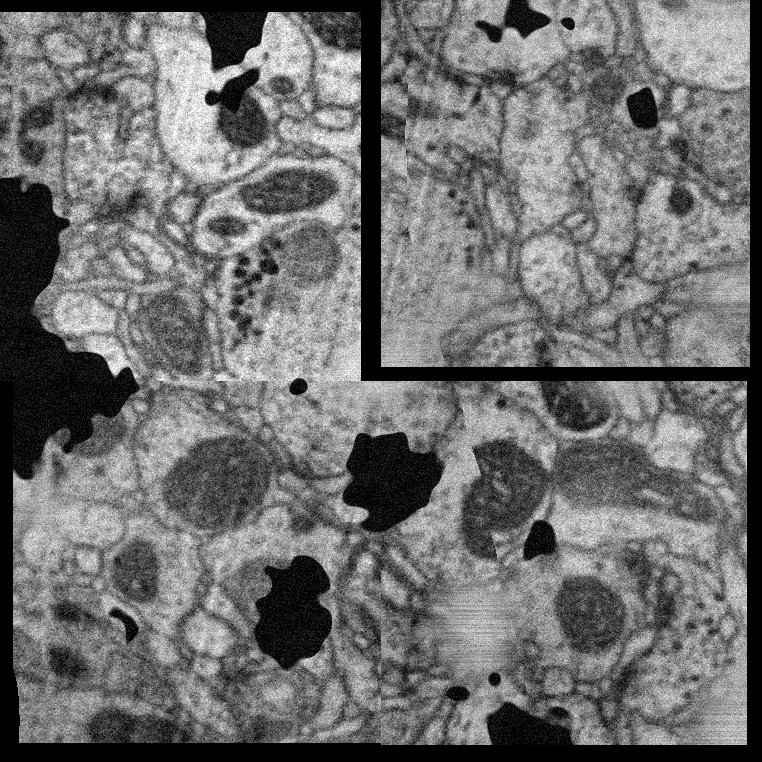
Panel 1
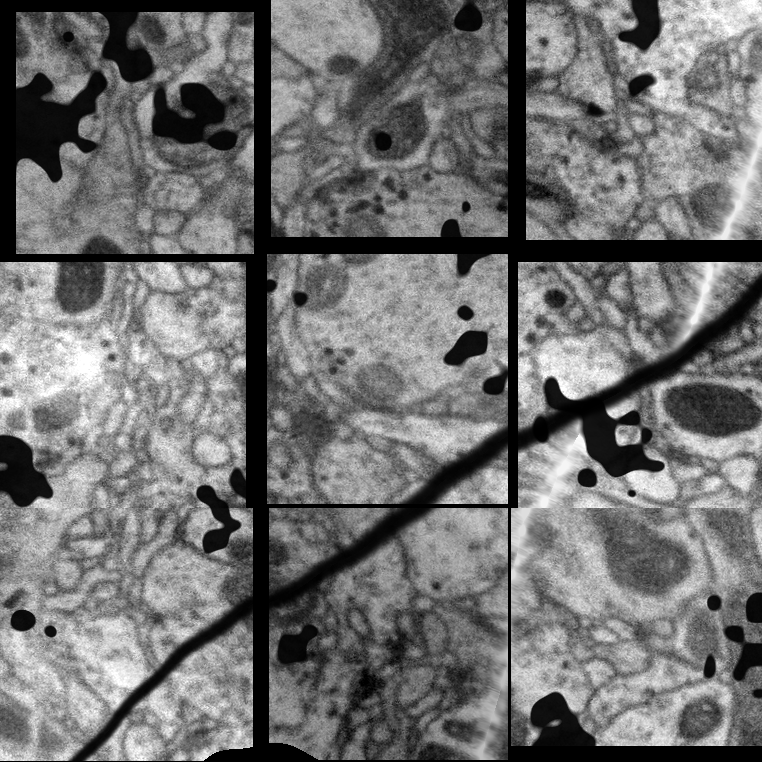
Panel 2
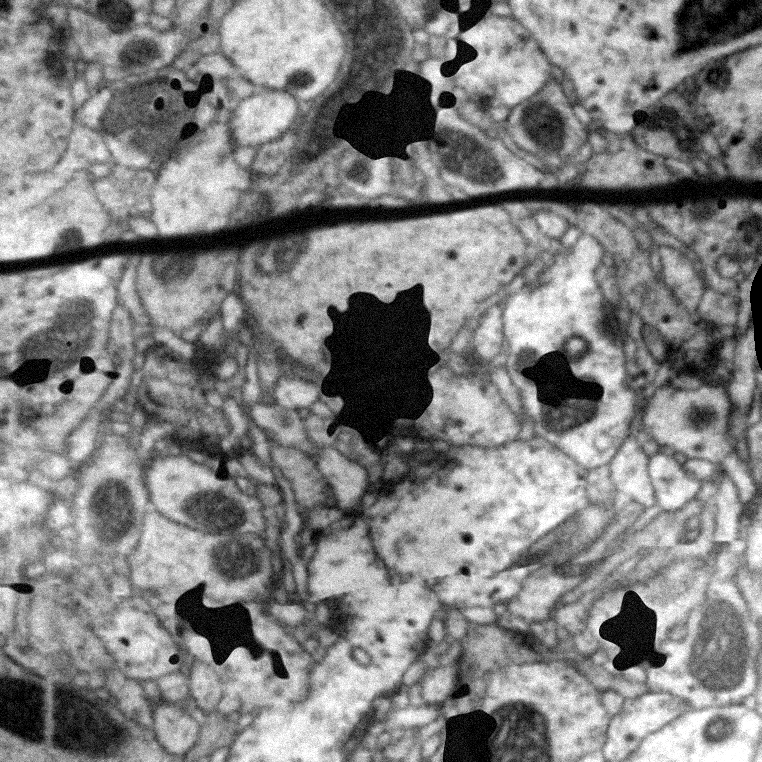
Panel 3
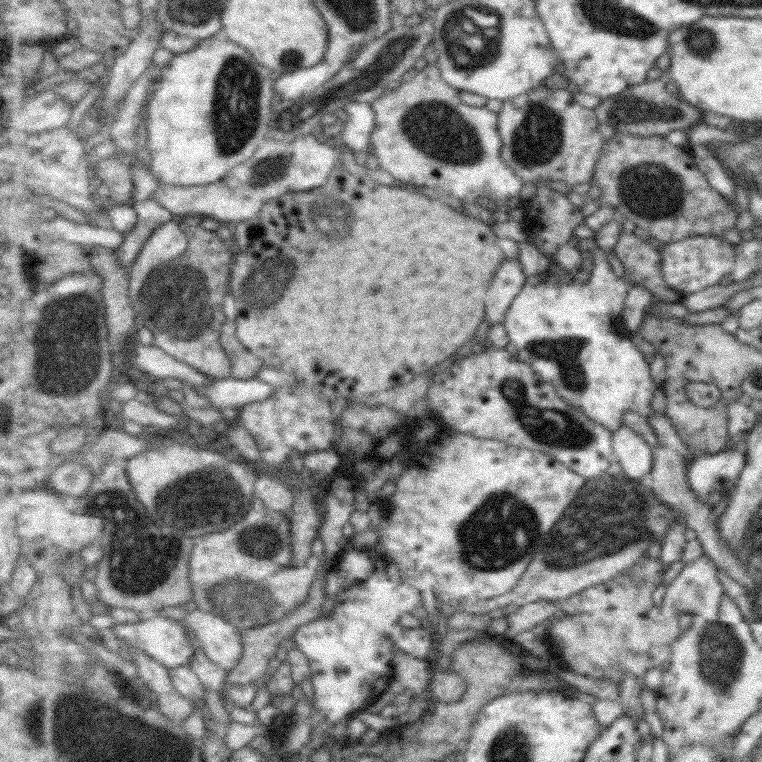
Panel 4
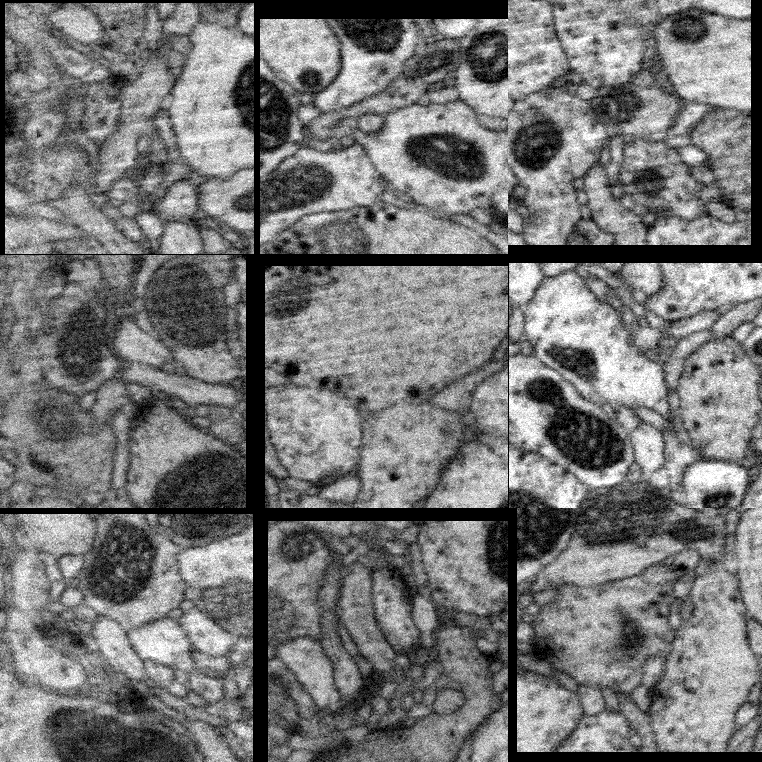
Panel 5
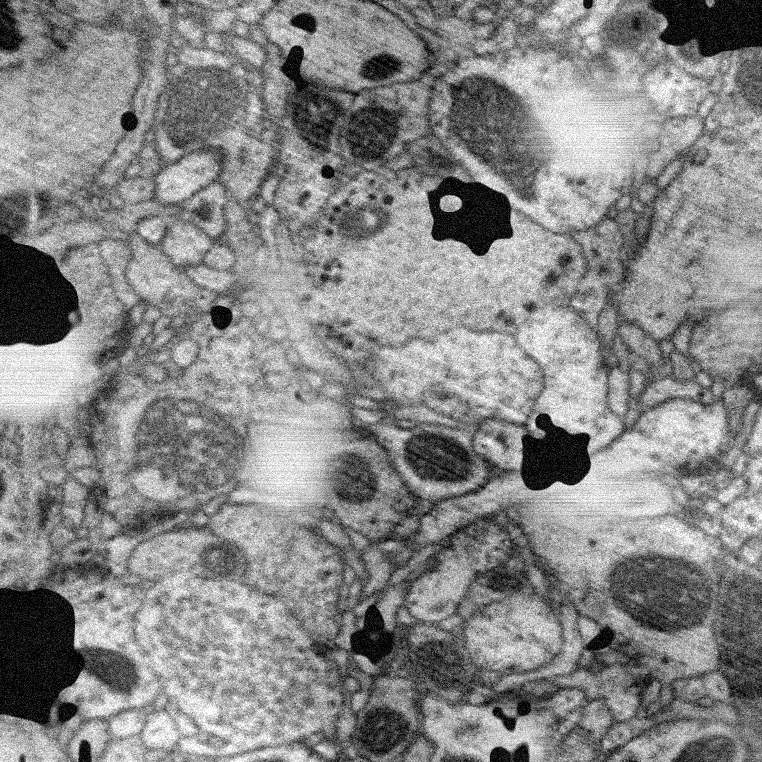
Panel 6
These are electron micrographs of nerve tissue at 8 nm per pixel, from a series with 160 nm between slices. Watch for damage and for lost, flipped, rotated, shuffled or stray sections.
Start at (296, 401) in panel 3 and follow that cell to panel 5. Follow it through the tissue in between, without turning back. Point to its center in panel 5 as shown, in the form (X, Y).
(195, 392)

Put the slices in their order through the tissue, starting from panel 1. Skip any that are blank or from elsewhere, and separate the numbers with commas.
1, 5, 4, 3, 2, 6

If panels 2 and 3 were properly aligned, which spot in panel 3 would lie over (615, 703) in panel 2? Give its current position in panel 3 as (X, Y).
(631, 729)

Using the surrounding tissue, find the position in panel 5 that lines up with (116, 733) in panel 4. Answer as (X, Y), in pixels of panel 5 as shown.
(98, 736)

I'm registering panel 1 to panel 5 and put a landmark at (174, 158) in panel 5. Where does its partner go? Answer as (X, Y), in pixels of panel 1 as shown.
(151, 182)

